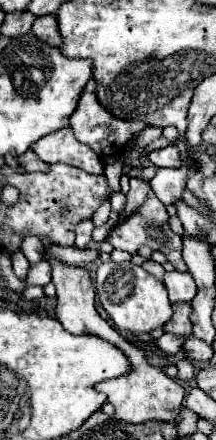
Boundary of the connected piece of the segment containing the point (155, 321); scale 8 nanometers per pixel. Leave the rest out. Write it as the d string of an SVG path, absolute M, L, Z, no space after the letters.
M131 262L101 264L95 274L95 288L101 306L105 308L105 312L111 316L111 320L121 332L129 332L129 334L151 332L155 328L165 326L173 314L167 298L167 288L157 278L147 274L141 266L135 266Z

